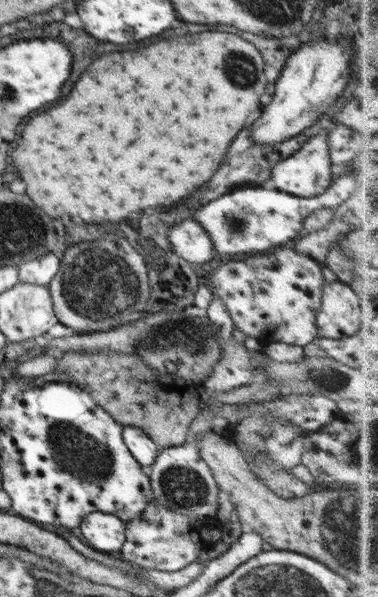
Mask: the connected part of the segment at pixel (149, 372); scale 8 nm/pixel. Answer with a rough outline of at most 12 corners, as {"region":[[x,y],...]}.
{"region":[[68,352],[69,374],[160,449],[181,445],[203,383],[138,356]]}

